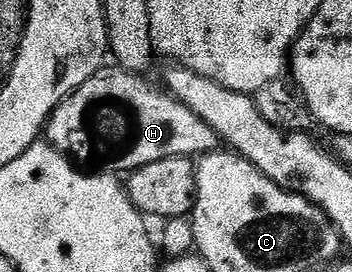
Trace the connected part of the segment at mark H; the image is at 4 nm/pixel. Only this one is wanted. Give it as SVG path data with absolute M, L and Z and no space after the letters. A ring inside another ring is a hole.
M119 64L105 65L97 74L90 76L86 84L62 100L62 104L58 104L56 111L48 117L47 141L81 171L107 172L113 176L124 176L133 170L141 170L146 164L154 164L154 160L195 159L221 149L222 139L218 132L206 120L202 120L202 116L190 112L186 104L163 89L155 90L144 78L147 77L125 70Z

